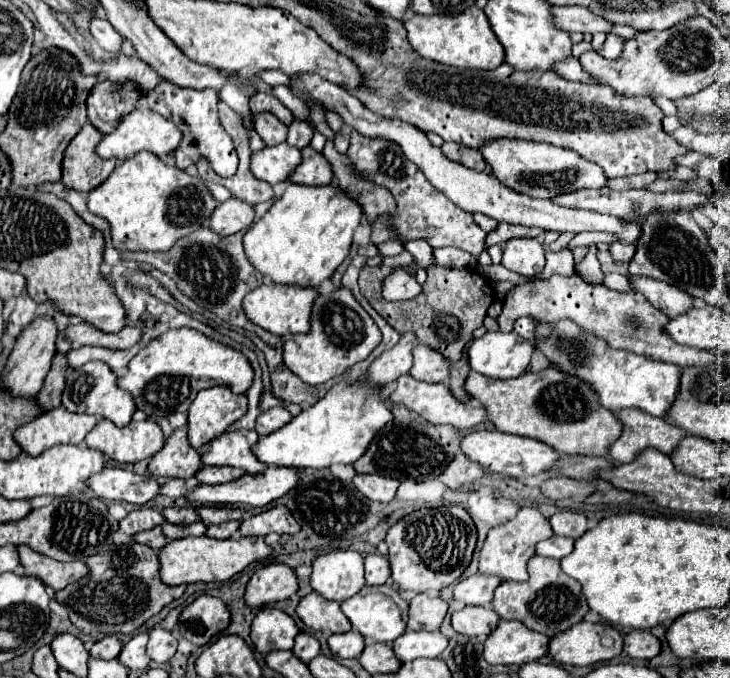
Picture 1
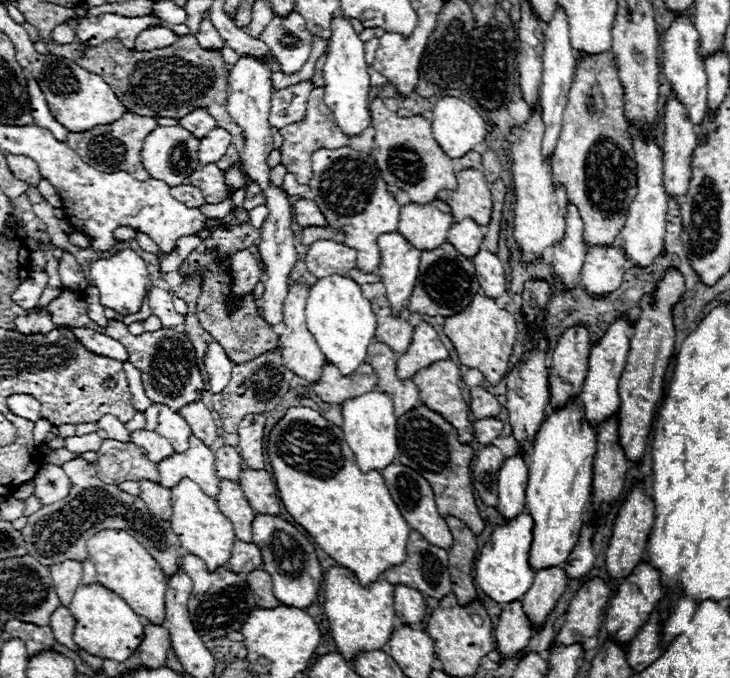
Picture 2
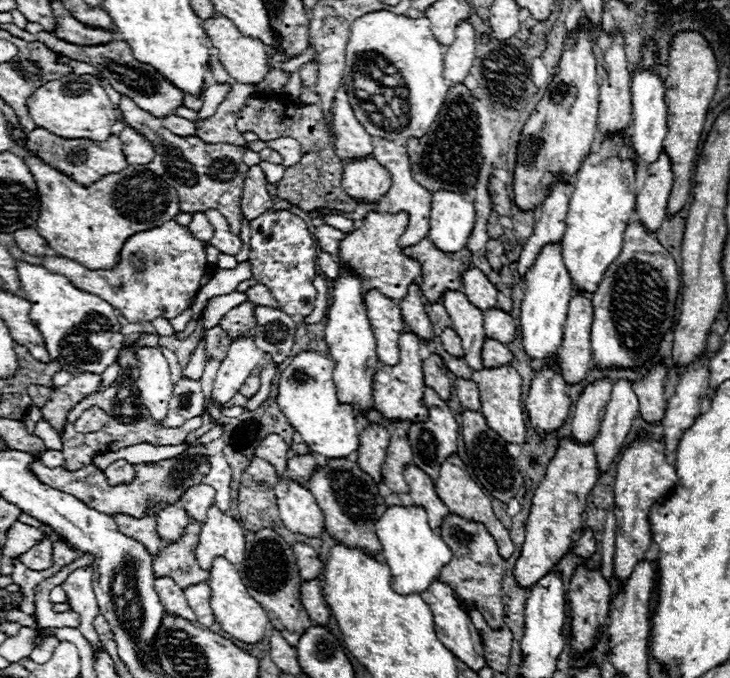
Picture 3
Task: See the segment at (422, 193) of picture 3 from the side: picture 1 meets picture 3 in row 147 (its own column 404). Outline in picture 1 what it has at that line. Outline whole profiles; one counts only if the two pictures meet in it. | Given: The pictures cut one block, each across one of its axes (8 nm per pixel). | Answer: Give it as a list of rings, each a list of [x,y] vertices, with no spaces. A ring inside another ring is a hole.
[[[404,374],[396,380],[396,388],[394,392],[390,394],[390,400],[394,404],[402,402],[408,410],[420,414],[422,418],[426,418],[428,422],[434,422],[434,424],[450,424],[458,430],[472,430],[476,426],[480,426],[484,420],[486,420],[486,410],[484,406],[468,406],[464,402],[460,402],[452,390],[446,386],[446,384],[428,384],[428,382],[420,382],[420,380],[414,380],[410,374]]]

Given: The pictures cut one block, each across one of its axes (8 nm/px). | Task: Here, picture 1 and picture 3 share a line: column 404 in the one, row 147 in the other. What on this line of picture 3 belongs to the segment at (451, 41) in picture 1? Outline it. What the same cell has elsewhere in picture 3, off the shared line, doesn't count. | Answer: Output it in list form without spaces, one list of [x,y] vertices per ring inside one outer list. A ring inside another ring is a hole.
[[[24,132],[16,136],[16,144],[24,150],[22,158],[34,176],[40,196],[40,216],[36,220],[38,232],[54,252],[70,256],[70,260],[78,260],[80,264],[86,264],[86,268],[112,268],[118,262],[122,244],[134,232],[174,220],[180,212],[176,190],[146,166],[130,166],[126,172],[104,176],[94,186],[82,186],[30,154]]]

